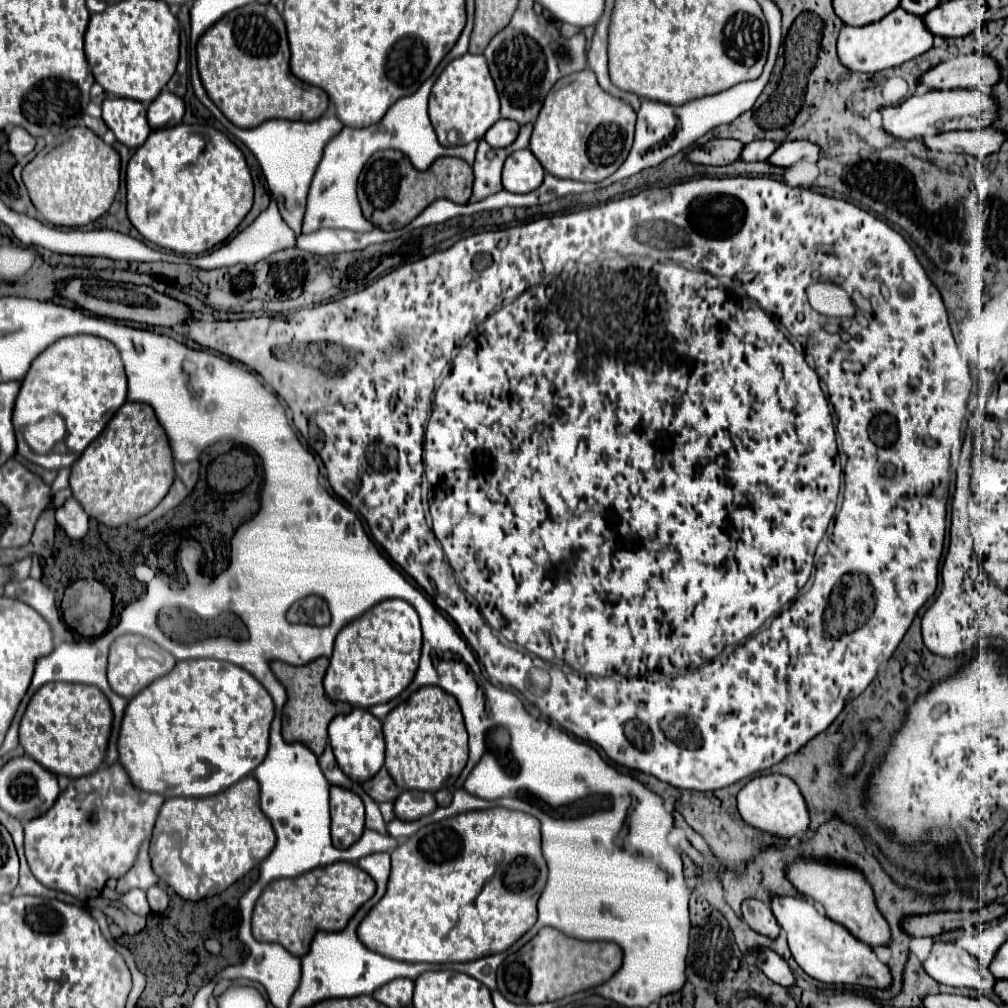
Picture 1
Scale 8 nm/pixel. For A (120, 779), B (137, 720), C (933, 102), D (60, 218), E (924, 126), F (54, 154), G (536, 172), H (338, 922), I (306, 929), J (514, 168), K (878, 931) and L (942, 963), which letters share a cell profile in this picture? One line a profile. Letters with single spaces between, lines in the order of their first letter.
A
B
C E
D F
G J
H I
K
L

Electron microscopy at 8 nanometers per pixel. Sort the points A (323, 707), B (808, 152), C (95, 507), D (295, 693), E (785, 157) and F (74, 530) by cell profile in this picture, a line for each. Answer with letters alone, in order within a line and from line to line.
A D
B E
C
F

